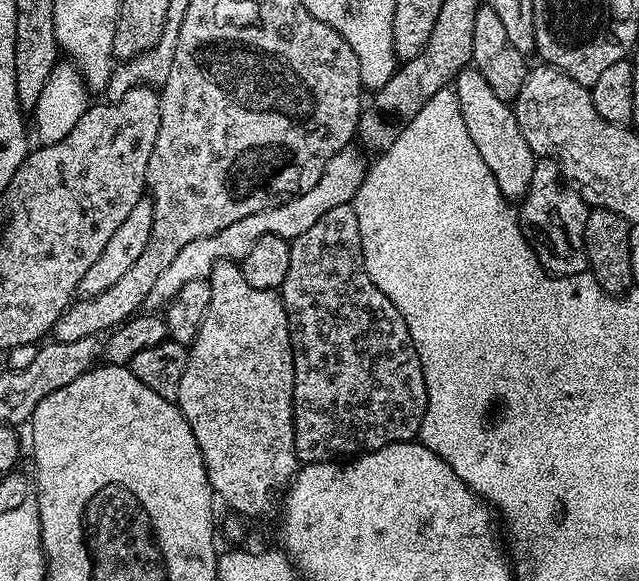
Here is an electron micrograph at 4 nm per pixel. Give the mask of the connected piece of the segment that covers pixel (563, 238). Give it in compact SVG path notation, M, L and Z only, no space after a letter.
M539 158L535 162L532 181L520 203L520 222L543 265L549 264L551 259L562 266L559 268L566 269L569 263L580 259L584 225L590 212L591 208L586 206L582 196L562 178L562 171L553 159Z

